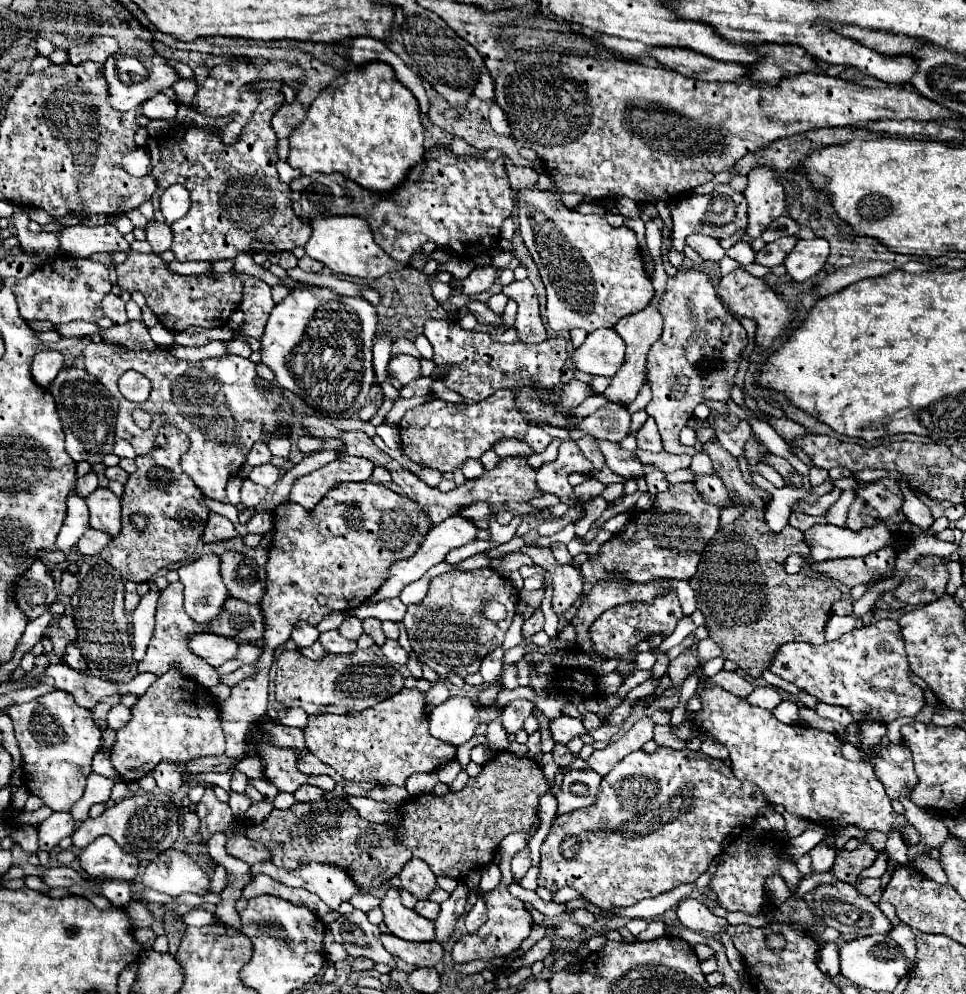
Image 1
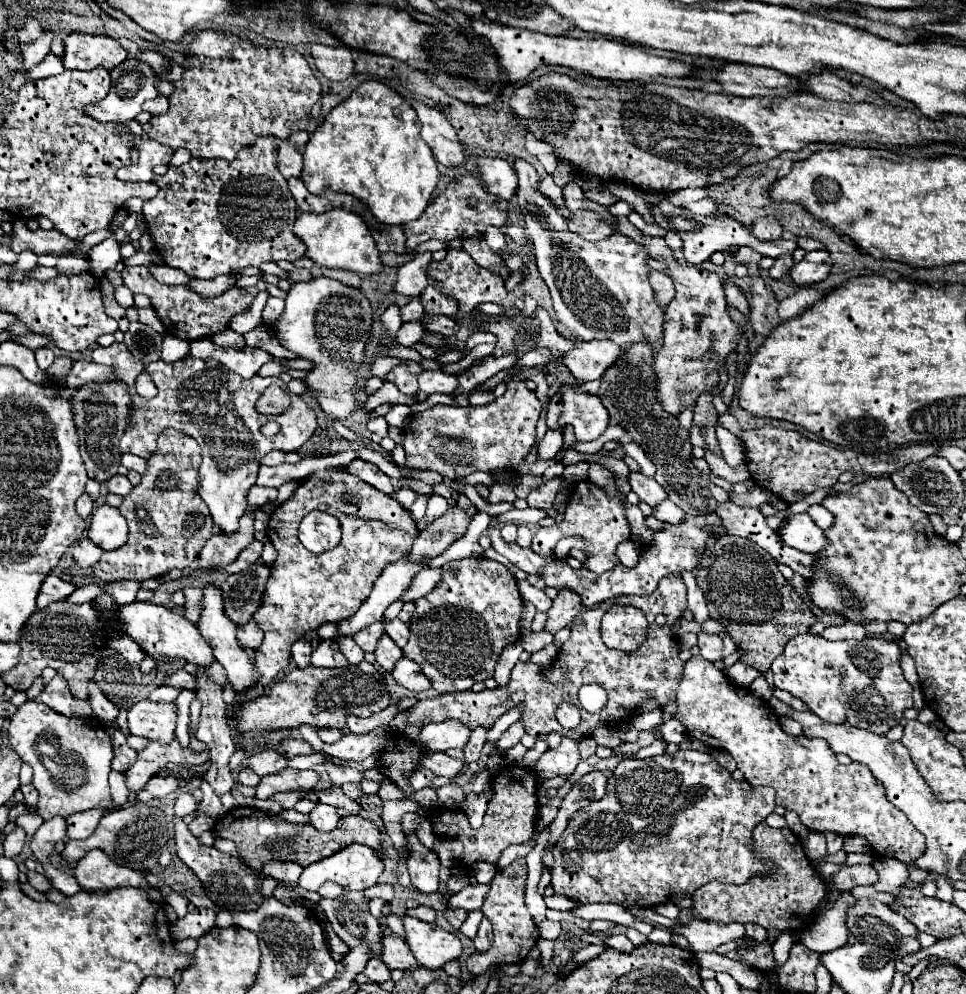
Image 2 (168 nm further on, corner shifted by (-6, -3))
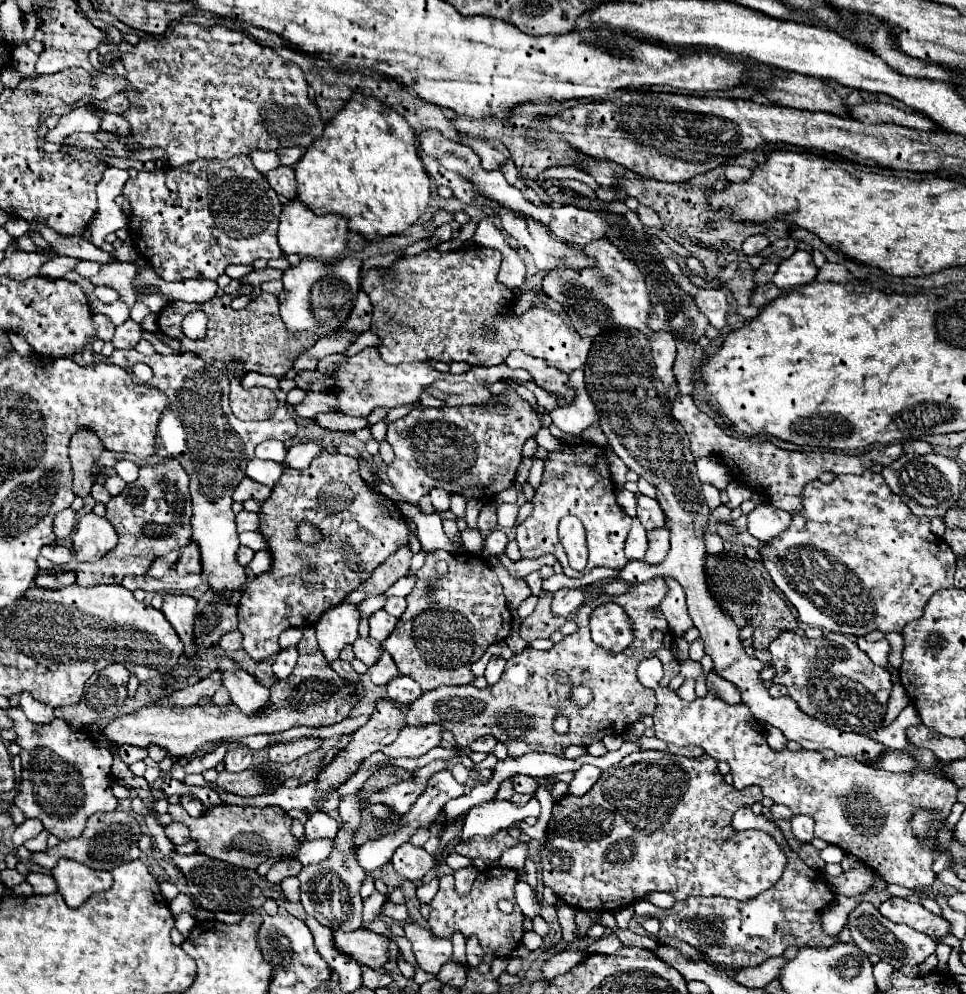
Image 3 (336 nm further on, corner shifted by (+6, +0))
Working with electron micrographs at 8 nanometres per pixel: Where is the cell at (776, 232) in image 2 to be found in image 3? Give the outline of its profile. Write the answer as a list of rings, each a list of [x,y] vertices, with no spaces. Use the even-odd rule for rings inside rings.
[[[752,235],[742,243],[742,251],[744,251],[744,255],[756,255],[762,249],[766,249],[768,245],[770,245],[770,241],[766,235]]]

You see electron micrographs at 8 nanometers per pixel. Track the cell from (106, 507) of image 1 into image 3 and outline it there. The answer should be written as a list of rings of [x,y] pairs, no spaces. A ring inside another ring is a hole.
[[[86,513],[78,519],[72,541],[78,561],[98,561],[106,551],[114,549],[118,535],[112,523],[108,523],[104,517]]]

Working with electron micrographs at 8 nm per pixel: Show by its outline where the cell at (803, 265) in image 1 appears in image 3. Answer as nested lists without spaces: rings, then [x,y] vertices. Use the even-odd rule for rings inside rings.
[[[796,251],[792,257],[784,259],[778,265],[776,275],[772,277],[774,285],[780,289],[792,289],[794,285],[808,285],[814,281],[818,269],[808,251]]]

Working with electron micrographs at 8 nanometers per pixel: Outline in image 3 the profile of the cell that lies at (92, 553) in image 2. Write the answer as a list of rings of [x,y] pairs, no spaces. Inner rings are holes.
[[[50,545],[42,549],[42,555],[50,559],[54,565],[66,565],[74,557],[74,551],[66,545]]]

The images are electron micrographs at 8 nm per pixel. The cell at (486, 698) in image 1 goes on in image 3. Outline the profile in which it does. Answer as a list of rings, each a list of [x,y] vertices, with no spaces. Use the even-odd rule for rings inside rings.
[[[654,577],[650,581],[636,583],[634,591],[600,599],[600,603],[604,601],[618,603],[632,619],[634,643],[630,643],[630,647],[622,653],[612,653],[594,645],[588,629],[588,617],[592,605],[582,605],[572,615],[572,621],[578,625],[576,633],[566,635],[550,651],[536,651],[526,647],[522,653],[510,657],[496,685],[488,685],[486,689],[478,689],[474,685],[462,685],[462,687],[442,685],[422,693],[410,705],[394,705],[394,701],[390,699],[380,701],[374,713],[370,715],[370,721],[354,733],[354,739],[346,745],[346,749],[340,755],[336,755],[332,763],[318,775],[316,779],[318,789],[330,793],[338,785],[348,781],[350,775],[358,771],[362,759],[392,743],[398,737],[400,729],[406,725],[442,723],[442,727],[454,733],[458,745],[462,747],[468,747],[472,741],[476,741],[482,735],[494,735],[496,739],[508,745],[510,757],[520,757],[530,751],[546,751],[546,753],[562,755],[564,747],[570,745],[588,747],[594,741],[602,741],[606,735],[620,735],[626,729],[626,725],[638,721],[640,715],[652,715],[656,707],[654,689],[644,687],[636,677],[636,669],[640,661],[648,657],[658,657],[662,661],[664,665],[664,677],[660,679],[662,687],[666,687],[670,679],[676,677],[680,671],[678,669],[680,663],[672,655],[674,635],[662,611],[658,609],[666,593],[668,593],[666,579]],[[574,683],[594,685],[592,705],[580,709],[570,703],[568,693]],[[558,711],[570,717],[570,731],[564,735],[558,735],[552,729],[552,719]]]

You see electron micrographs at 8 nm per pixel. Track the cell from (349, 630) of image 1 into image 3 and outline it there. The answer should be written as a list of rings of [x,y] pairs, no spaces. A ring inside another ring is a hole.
[[[358,637],[352,647],[354,647],[354,655],[356,655],[360,661],[364,661],[368,667],[370,667],[372,663],[376,663],[376,659],[378,659],[378,655],[380,655],[380,651],[382,651],[380,643],[378,643],[376,639],[372,639],[372,637]]]

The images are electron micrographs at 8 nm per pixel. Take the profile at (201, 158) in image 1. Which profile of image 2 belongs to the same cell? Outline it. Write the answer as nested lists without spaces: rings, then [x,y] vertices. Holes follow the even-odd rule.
[[[264,136],[258,138],[254,146],[240,150],[238,160],[222,162],[192,158],[188,164],[178,168],[170,166],[164,176],[154,176],[152,182],[160,190],[156,198],[144,202],[142,214],[164,264],[184,270],[190,278],[210,280],[220,274],[238,274],[246,266],[260,266],[262,262],[294,262],[302,258],[306,246],[292,232],[298,208],[288,190],[286,178],[276,168],[276,162],[276,140],[272,136]]]

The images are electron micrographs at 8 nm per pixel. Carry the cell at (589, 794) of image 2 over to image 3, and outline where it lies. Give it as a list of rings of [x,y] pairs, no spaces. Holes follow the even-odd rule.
[[[582,765],[578,771],[574,771],[574,779],[570,781],[570,795],[584,795],[586,791],[590,791],[590,787],[598,781],[600,777],[600,769],[594,765]]]

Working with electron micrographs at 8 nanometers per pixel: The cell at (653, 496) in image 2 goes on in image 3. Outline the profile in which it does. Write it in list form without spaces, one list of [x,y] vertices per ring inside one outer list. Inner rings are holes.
[[[636,493],[636,501],[638,501],[638,505],[636,505],[638,513],[636,515],[646,529],[654,529],[654,527],[664,525],[664,511],[656,499],[646,497],[642,493]]]

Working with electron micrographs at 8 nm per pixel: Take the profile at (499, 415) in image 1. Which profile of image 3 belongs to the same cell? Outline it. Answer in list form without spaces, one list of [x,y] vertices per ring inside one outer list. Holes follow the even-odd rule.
[[[512,385],[506,387],[502,399],[506,399],[506,405],[444,405],[440,409],[416,405],[408,415],[392,421],[386,439],[396,457],[386,467],[386,475],[394,491],[410,503],[416,503],[432,487],[460,493],[466,499],[486,497],[486,501],[492,501],[490,497],[512,487],[522,461],[522,447],[528,437],[538,433],[540,417]]]

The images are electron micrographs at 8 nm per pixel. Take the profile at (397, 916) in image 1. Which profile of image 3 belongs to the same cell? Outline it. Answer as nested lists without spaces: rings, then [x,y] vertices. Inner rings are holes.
[[[406,923],[404,933],[406,939],[412,943],[412,951],[416,955],[418,965],[426,973],[438,973],[440,967],[452,959],[450,939],[440,939],[418,923]]]

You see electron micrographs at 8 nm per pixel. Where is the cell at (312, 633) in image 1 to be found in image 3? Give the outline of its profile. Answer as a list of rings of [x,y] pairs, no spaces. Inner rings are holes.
[[[286,647],[286,649],[282,649],[282,651],[276,655],[274,665],[272,665],[274,675],[276,675],[278,679],[286,679],[286,677],[292,673],[292,669],[296,667],[296,661],[298,661],[298,649],[296,649],[296,647]]]

